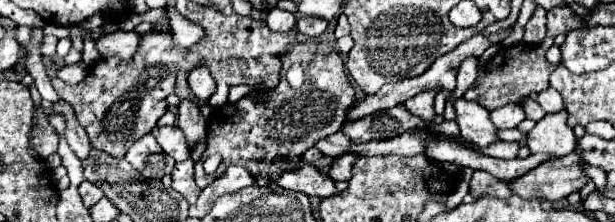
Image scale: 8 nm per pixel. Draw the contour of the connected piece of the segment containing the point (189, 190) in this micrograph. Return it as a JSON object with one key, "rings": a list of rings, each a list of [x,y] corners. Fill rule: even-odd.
{"rings":[[[187,158],[183,162],[177,162],[171,176],[173,176],[173,188],[179,194],[183,194],[189,200],[189,204],[193,204],[195,196],[199,196],[199,192],[201,192],[193,178],[193,160]]]}

